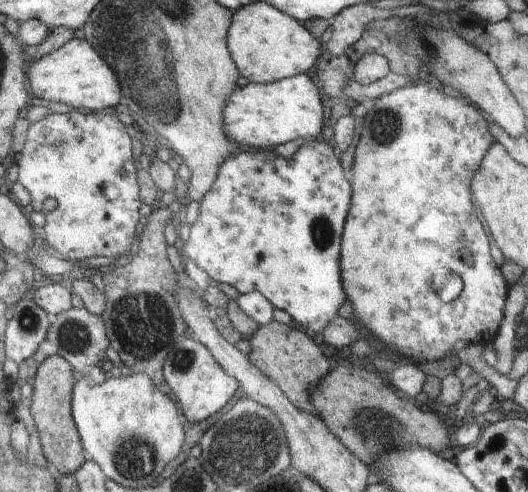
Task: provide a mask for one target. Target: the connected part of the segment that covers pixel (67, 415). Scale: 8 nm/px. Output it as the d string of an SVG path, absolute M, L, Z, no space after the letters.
M57 354L44 357L38 364L35 376L30 410L40 432L44 457L56 475L76 473L88 459L73 415L73 394L81 375L76 372L69 360Z

